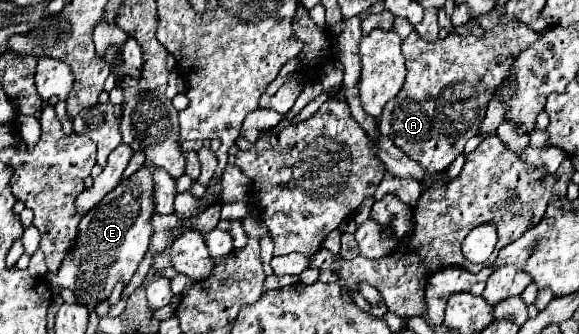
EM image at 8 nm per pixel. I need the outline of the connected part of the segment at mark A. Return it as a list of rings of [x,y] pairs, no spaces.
[[[498,24],[482,36],[450,34],[432,42],[412,32],[402,42],[408,68],[406,82],[384,106],[380,132],[392,132],[392,140],[406,156],[416,160],[428,174],[440,174],[464,152],[464,144],[478,134],[486,106],[504,74],[508,74],[512,58],[534,40],[536,32],[524,24]]]

